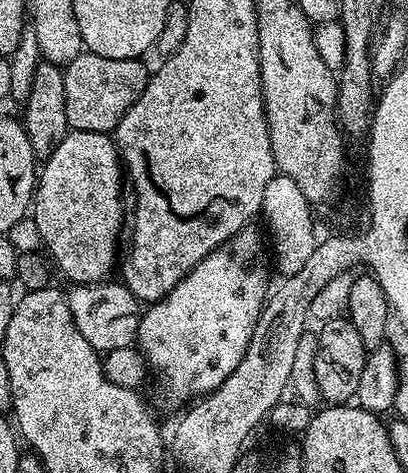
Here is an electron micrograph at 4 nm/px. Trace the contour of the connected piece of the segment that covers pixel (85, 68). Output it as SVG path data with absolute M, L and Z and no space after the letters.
M83 51L69 65L64 66L63 88L66 92L67 123L70 130L91 131L92 133L112 134L118 123L135 107L139 95L147 87L151 69L145 66L144 60L103 59L103 55L95 55Z

